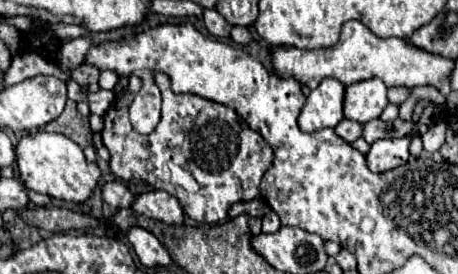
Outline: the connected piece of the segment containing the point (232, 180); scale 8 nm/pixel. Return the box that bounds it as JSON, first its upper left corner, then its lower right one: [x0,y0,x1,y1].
[103,71,271,223]

